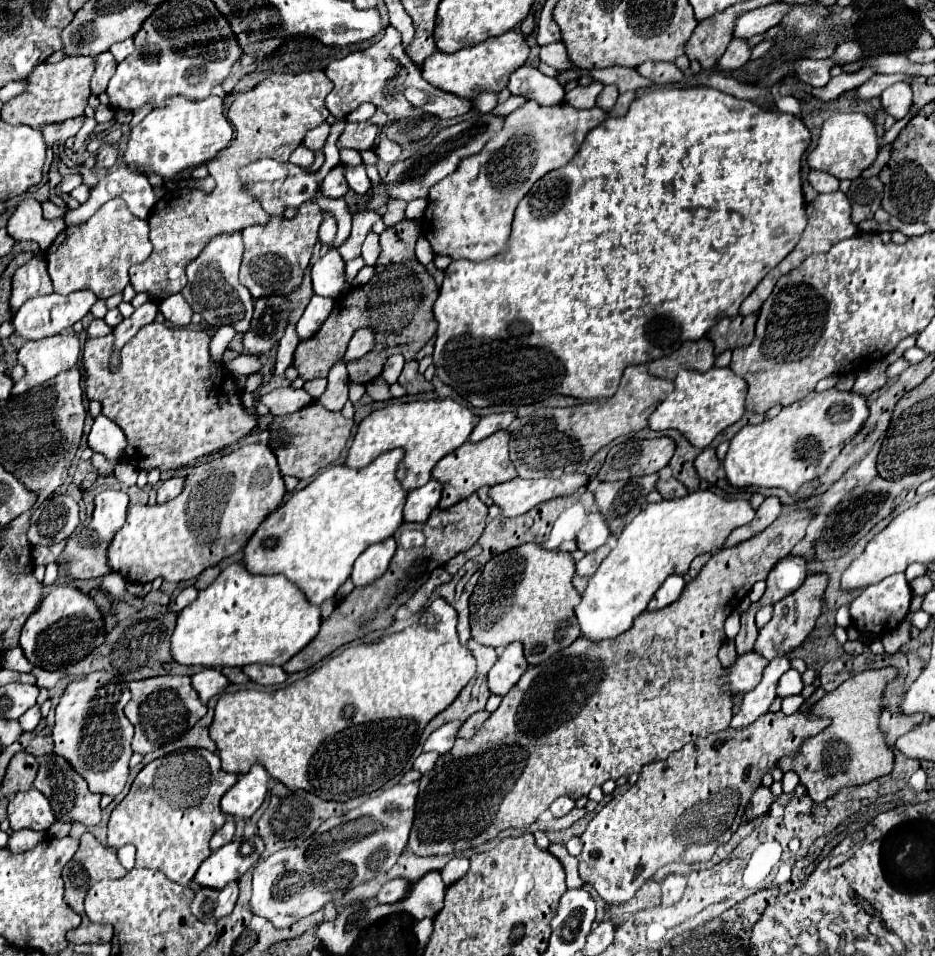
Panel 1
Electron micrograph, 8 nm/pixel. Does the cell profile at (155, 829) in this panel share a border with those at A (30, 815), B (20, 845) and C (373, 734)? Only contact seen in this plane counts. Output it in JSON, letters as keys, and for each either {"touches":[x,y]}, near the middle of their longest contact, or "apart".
{"A":"apart","B":"apart","C":{"touches":[222,768]}}

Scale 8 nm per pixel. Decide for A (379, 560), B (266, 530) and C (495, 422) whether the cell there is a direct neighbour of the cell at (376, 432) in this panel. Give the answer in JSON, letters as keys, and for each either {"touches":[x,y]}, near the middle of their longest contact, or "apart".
{"A":"apart","B":{"touches":[377,456]},"C":{"touches":[473,428]}}

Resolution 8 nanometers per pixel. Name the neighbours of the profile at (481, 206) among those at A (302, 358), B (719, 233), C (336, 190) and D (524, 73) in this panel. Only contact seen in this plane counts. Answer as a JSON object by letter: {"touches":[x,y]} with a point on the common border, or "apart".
{"A":{"touches":[420,228]},"B":{"touches":[540,178]},"C":"apart","D":{"touches":[544,105]}}

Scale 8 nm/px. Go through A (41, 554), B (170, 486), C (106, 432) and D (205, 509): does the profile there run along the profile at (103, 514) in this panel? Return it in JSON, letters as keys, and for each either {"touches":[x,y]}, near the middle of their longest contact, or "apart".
{"A":{"touches":[59,554]},"B":"apart","C":"apart","D":{"touches":[113,539]}}

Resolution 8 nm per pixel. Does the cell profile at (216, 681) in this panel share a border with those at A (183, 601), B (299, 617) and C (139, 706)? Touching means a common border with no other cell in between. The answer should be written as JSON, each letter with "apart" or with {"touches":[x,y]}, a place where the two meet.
{"A":"apart","B":{"touches":[212,667]},"C":{"touches":[196,692]}}

